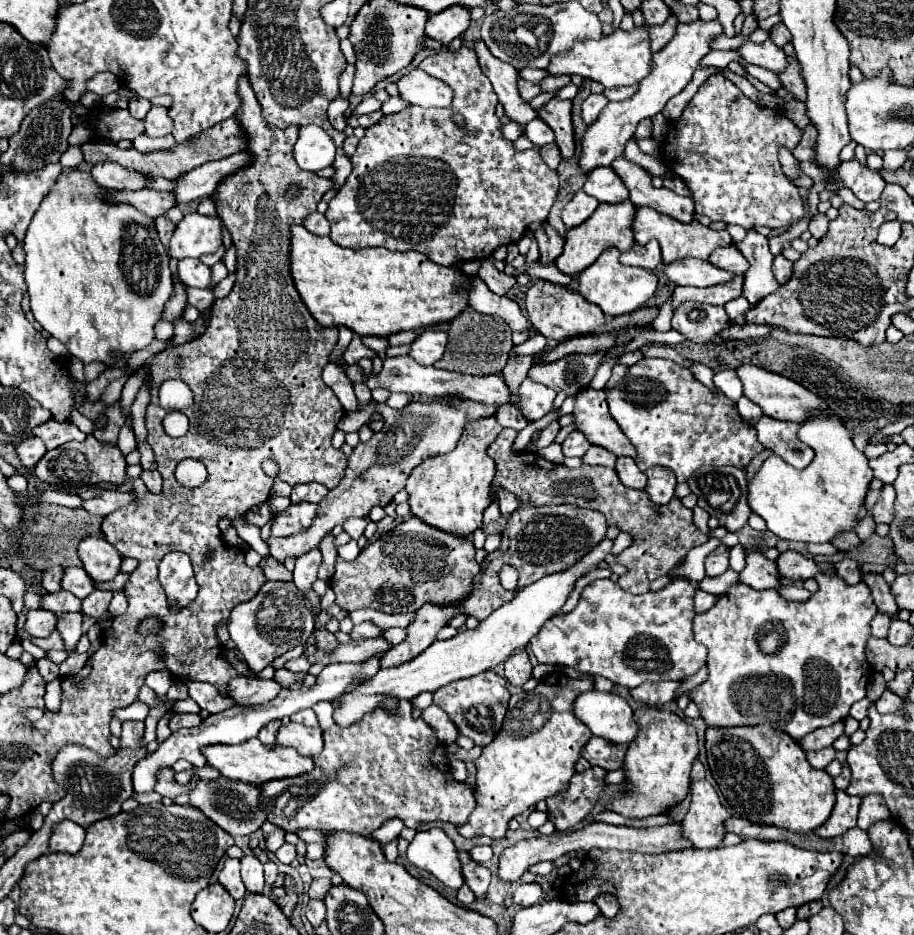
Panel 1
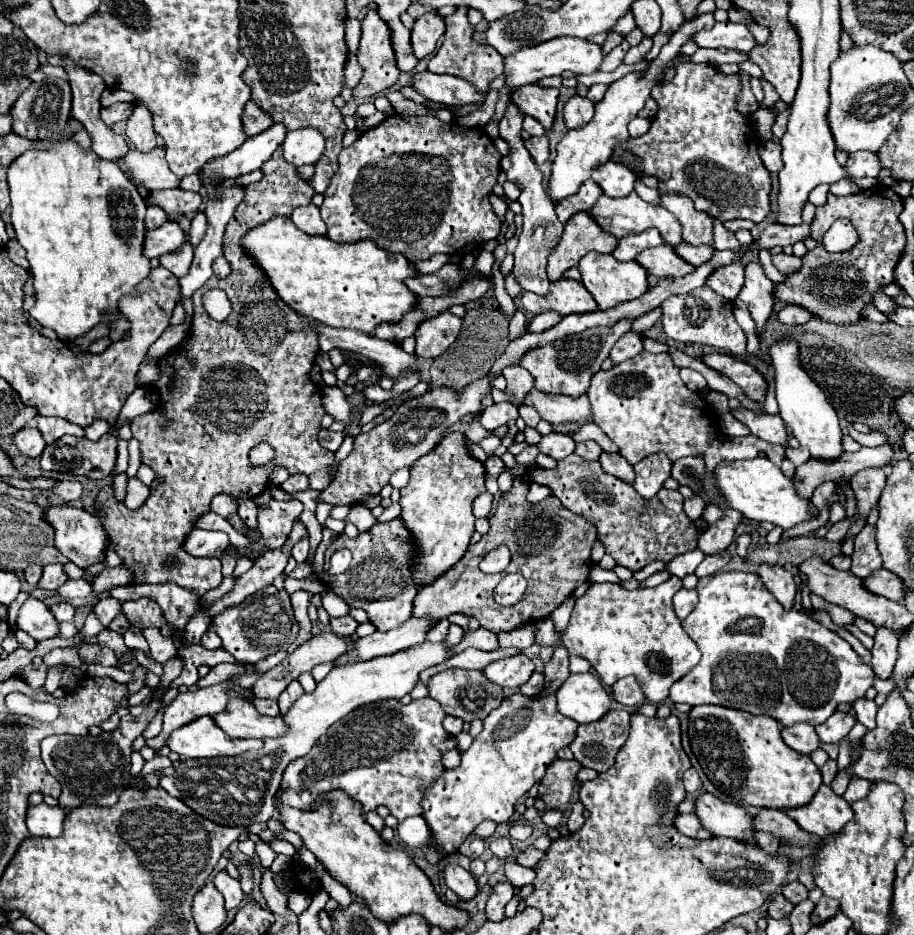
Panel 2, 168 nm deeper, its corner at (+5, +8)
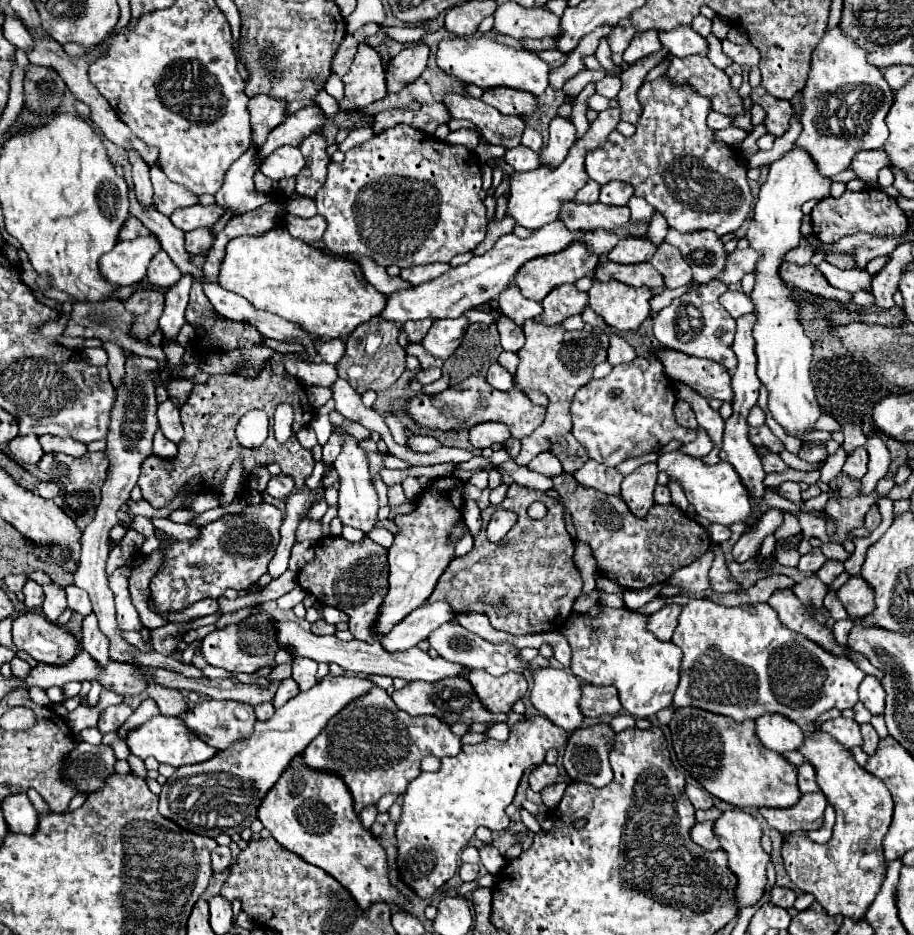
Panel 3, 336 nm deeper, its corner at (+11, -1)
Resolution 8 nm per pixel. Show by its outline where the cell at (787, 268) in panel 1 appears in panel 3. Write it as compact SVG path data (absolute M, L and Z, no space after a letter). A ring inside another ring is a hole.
M783 262L781 278L783 278L785 284L789 284L797 290L805 290L805 292L811 292L811 294L827 298L827 300L835 300L835 302L843 302L843 304L847 304L851 300L849 292L833 288L827 282L827 278L819 272L819 268L813 266L813 264Z

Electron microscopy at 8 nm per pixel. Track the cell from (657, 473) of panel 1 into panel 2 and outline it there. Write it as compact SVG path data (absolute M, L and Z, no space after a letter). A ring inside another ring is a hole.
M653 453L645 459L641 459L639 463L635 463L635 481L633 487L635 491L643 497L643 499L651 499L657 495L657 491L663 487L665 479L671 475L671 461L661 455L661 453Z

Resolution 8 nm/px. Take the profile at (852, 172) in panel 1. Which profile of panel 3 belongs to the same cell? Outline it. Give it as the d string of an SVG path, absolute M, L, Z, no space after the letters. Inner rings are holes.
M871 150L871 152L859 152L851 164L855 174L869 186L877 182L877 174L881 168L891 166L891 160L887 158L885 150Z

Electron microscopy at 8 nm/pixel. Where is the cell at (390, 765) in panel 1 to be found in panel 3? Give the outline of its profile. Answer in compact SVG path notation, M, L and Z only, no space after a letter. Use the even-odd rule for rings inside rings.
M371 688L371 692L359 696L357 700L351 700L341 712L337 712L331 722L323 728L323 732L305 748L303 760L307 766L315 770L329 770L339 772L343 776L345 784L349 786L353 800L355 800L355 812L359 814L367 804L377 802L383 794L403 794L409 786L409 782L421 774L419 762L427 754L451 754L455 756L461 750L461 736L455 736L451 732L449 724L443 724L435 716L407 716L407 712L401 712L395 708L395 702L389 698L389 694L383 688Z

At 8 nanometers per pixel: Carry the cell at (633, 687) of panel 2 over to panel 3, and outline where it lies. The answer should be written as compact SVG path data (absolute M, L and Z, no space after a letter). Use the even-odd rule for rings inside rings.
M581 684L579 710L585 718L599 718L603 714L617 714L621 710L621 704L615 688Z

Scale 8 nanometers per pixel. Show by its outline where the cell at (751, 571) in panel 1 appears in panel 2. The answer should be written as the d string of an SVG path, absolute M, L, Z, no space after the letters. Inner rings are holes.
M759 563L755 573L763 581L763 585L775 595L775 599L783 605L783 609L793 607L797 585L795 585L795 577L787 569L783 569L781 565Z

